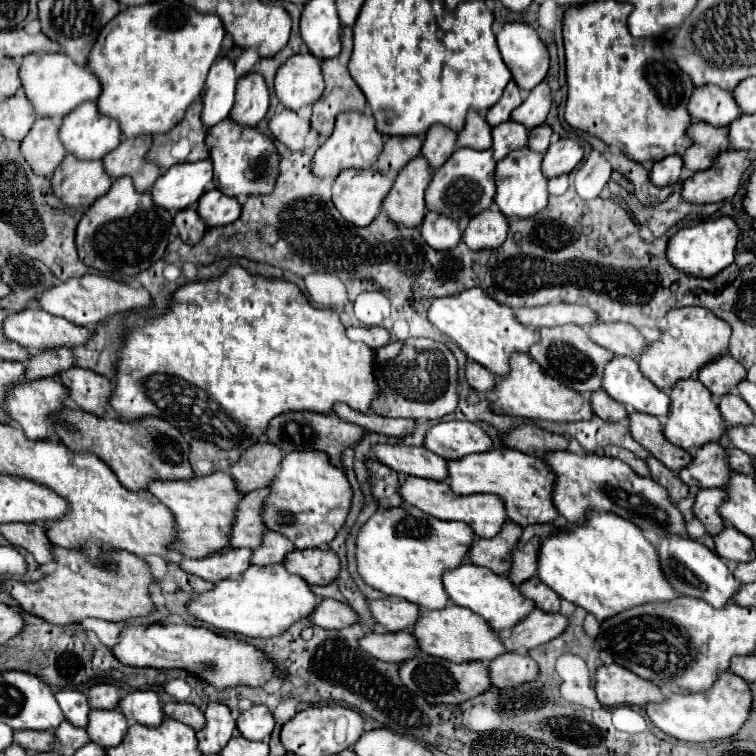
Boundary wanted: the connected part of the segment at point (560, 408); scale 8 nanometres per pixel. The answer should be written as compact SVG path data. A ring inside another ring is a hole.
M512 353L510 357L510 371L496 379L494 389L490 391L490 409L494 413L502 415L514 415L524 419L544 419L554 423L566 423L566 421L588 421L594 413L590 407L590 401L582 395L576 395L566 385L560 385L560 381L548 377L536 361L528 353Z

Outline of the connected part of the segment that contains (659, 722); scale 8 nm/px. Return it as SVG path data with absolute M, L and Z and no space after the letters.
M732 671L718 673L714 685L700 693L670 693L660 703L646 705L646 713L650 721L664 731L666 735L672 735L686 743L706 743L714 739L726 739L732 737L742 723L748 719L752 695L748 689L748 683L734 675Z

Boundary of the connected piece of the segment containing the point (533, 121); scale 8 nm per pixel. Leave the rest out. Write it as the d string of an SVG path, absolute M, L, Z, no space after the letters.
M542 81L540 85L536 85L536 89L528 93L524 103L512 113L510 119L526 125L528 129L534 129L536 125L542 125L546 121L550 107L552 107L552 91L548 83Z

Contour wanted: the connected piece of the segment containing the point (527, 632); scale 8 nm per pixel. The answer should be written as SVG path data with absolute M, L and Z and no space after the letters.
M534 609L522 621L518 621L512 629L500 633L500 641L506 651L518 651L520 647L532 649L540 643L546 643L558 637L566 627L566 617L560 613L544 613Z

